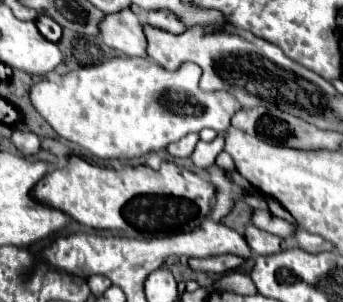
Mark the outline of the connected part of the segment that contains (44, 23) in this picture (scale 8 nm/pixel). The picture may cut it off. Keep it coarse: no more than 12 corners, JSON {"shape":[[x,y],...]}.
{"shape":[[36,20],[40,34],[50,42],[60,42],[62,28],[54,20]]}

